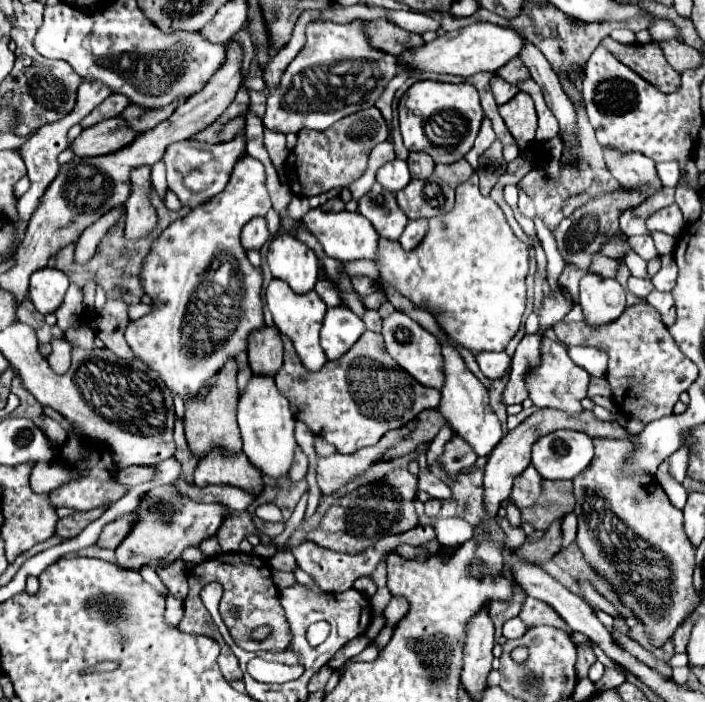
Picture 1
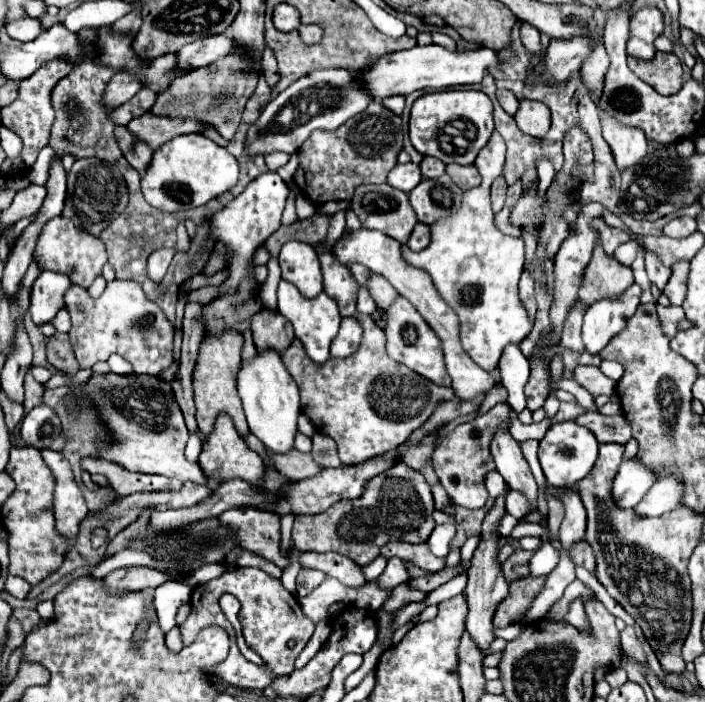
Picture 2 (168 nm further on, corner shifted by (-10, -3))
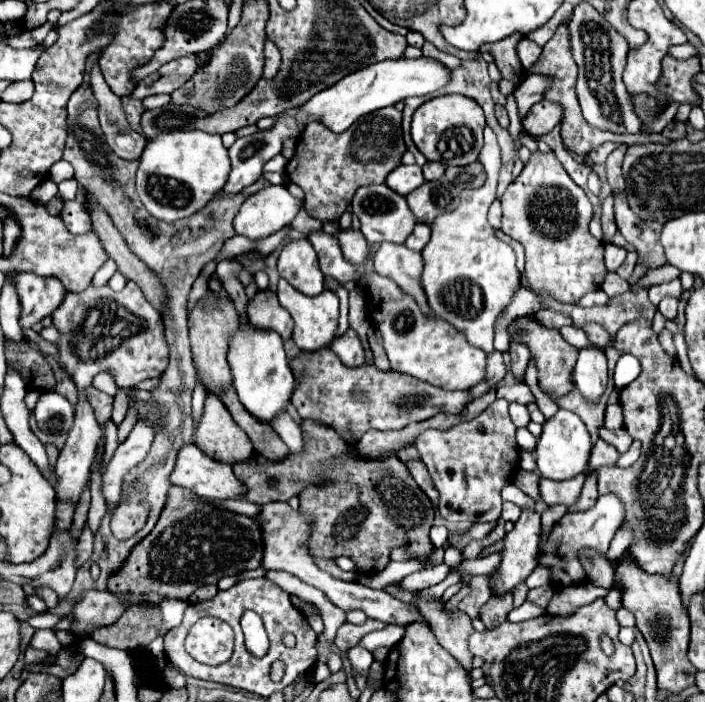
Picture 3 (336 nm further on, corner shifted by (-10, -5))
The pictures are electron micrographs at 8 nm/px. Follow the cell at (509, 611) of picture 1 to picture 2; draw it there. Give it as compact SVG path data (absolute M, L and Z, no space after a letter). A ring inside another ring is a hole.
M524 577L524 579L514 579L510 583L510 593L508 597L496 607L494 613L494 627L506 627L514 621L518 621L526 611L536 593L542 589L546 577Z

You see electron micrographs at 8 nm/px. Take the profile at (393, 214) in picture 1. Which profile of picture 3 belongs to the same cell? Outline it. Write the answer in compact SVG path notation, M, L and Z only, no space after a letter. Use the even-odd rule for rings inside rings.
M366 185L360 187L352 199L352 209L354 215L360 219L362 223L362 235L366 237L366 241L372 243L380 243L380 241L392 241L392 243L404 243L406 237L412 233L414 225L416 225L416 217L412 215L406 197L398 195L396 191L392 191L386 185Z

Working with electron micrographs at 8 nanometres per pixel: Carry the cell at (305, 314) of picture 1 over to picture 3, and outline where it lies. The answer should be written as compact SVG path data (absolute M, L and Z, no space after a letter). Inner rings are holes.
M280 279L276 295L280 299L280 305L294 319L294 335L292 335L292 339L302 351L316 351L320 347L330 345L330 341L336 337L336 331L338 331L338 297L332 291L326 289L316 297L306 297L304 293L296 291L288 281Z

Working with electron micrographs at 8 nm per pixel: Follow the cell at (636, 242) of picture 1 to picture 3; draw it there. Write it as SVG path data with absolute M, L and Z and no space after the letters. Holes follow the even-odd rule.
M664 297L658 305L660 313L666 317L666 319L674 319L676 317L676 307L678 307L678 299L674 297Z

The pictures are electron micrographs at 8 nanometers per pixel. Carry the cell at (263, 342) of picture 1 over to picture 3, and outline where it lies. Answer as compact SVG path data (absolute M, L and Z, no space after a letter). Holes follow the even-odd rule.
M270 289L256 293L252 303L248 305L248 317L250 323L256 325L256 329L276 331L282 341L288 341L292 337L294 321L290 313L278 303L276 293L272 293Z

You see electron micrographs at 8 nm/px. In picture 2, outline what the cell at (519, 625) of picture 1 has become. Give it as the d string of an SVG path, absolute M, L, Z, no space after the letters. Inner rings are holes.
M512 623L512 625L508 625L508 627L502 627L502 629L494 629L494 637L510 641L510 639L514 639L514 637L518 637L518 635L520 635L522 627L524 627L522 623Z

